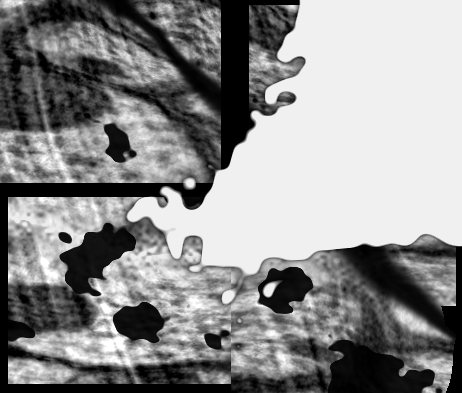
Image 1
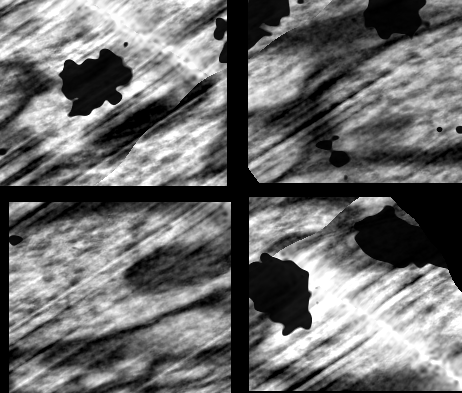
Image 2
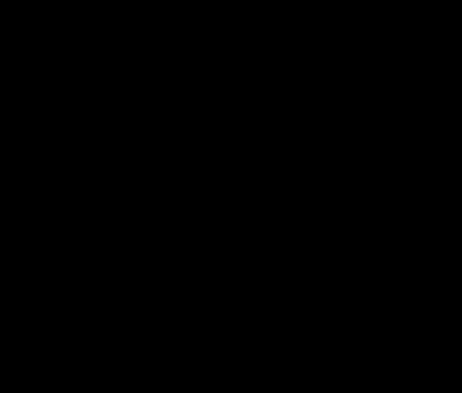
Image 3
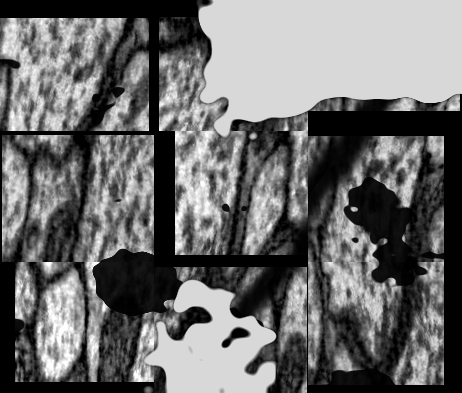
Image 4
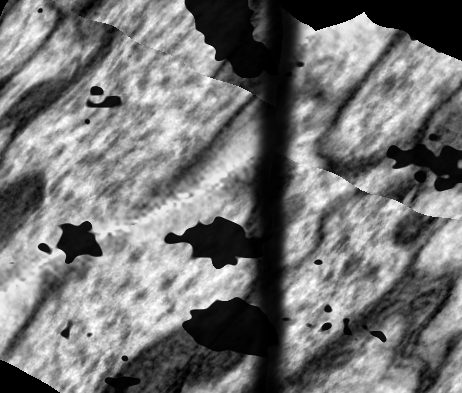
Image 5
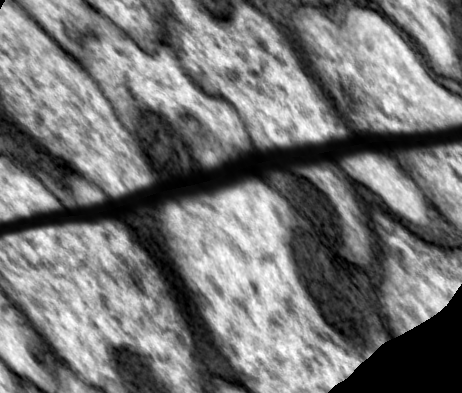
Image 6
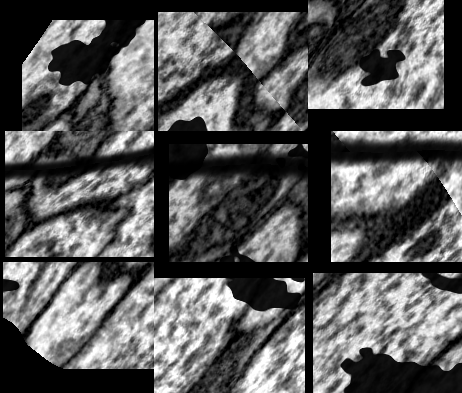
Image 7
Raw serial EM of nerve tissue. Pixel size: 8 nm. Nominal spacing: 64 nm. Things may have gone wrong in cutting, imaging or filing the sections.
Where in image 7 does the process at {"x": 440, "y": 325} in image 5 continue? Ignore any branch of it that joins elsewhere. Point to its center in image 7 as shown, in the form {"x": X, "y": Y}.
{"x": 9, "y": 140}

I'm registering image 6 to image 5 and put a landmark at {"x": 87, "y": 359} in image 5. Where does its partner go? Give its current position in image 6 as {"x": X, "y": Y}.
{"x": 318, "y": 359}

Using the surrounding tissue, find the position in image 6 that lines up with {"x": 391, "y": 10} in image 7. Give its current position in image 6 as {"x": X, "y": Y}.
{"x": 341, "y": 322}

